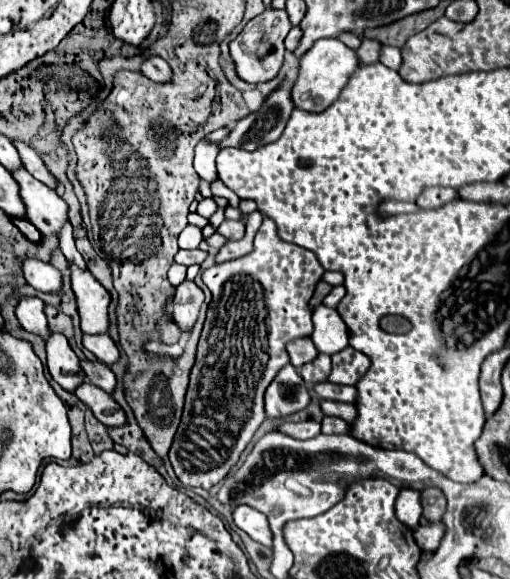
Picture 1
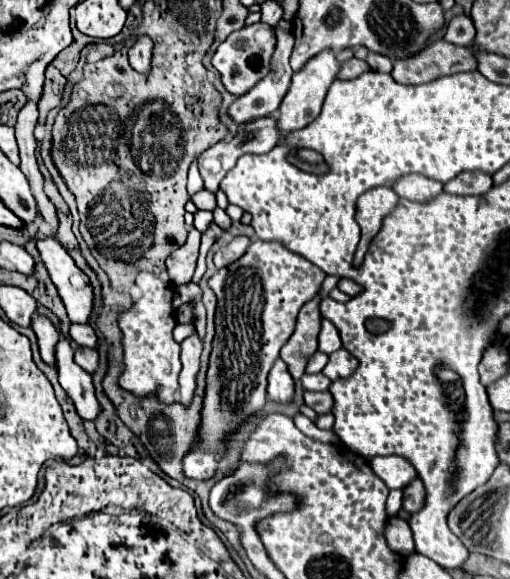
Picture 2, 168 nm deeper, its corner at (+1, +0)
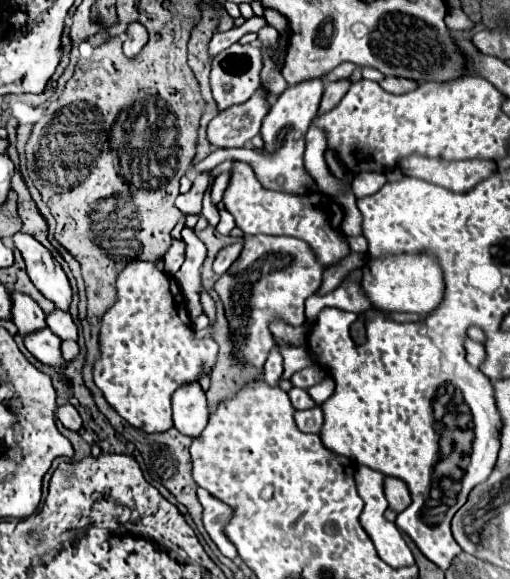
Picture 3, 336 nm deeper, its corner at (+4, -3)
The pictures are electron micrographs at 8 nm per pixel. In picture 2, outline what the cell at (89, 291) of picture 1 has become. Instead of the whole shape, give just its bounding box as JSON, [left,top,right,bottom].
[35,239,93,323]

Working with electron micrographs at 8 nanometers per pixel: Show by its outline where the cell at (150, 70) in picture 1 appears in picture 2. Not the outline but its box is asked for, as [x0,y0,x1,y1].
[129,35,153,73]

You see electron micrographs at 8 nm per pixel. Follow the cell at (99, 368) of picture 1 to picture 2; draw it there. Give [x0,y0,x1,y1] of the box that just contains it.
[75,347,99,373]

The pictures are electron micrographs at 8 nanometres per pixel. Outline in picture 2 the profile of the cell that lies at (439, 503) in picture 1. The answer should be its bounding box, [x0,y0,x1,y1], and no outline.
[403,479,425,513]

